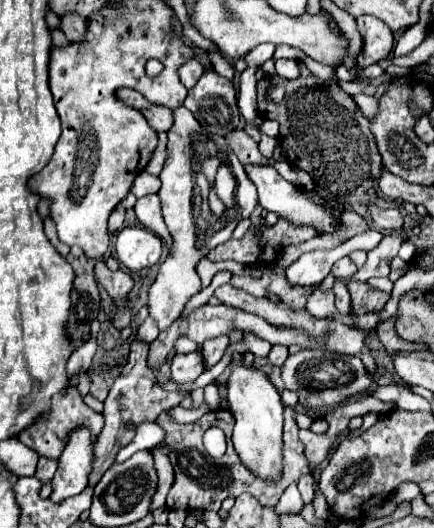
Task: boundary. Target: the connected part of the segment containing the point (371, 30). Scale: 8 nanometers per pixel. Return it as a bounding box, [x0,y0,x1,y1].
[356,16,394,66]

